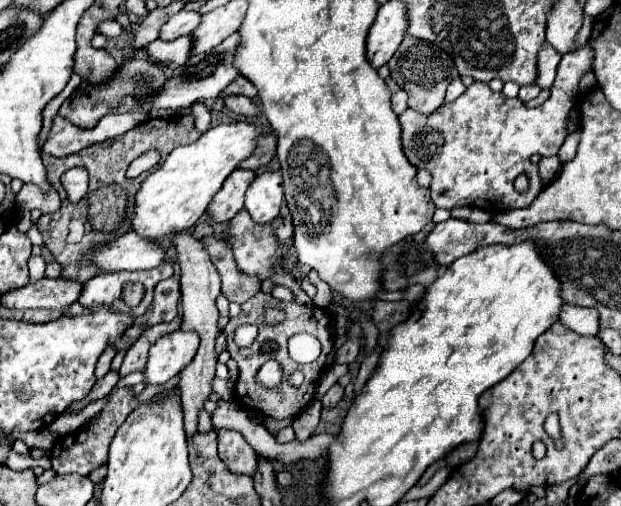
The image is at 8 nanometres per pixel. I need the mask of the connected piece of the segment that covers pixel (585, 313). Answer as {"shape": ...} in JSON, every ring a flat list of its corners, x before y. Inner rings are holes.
{"shape":[[563,305,559,321,579,335,597,335,599,331,599,315,593,309]]}

